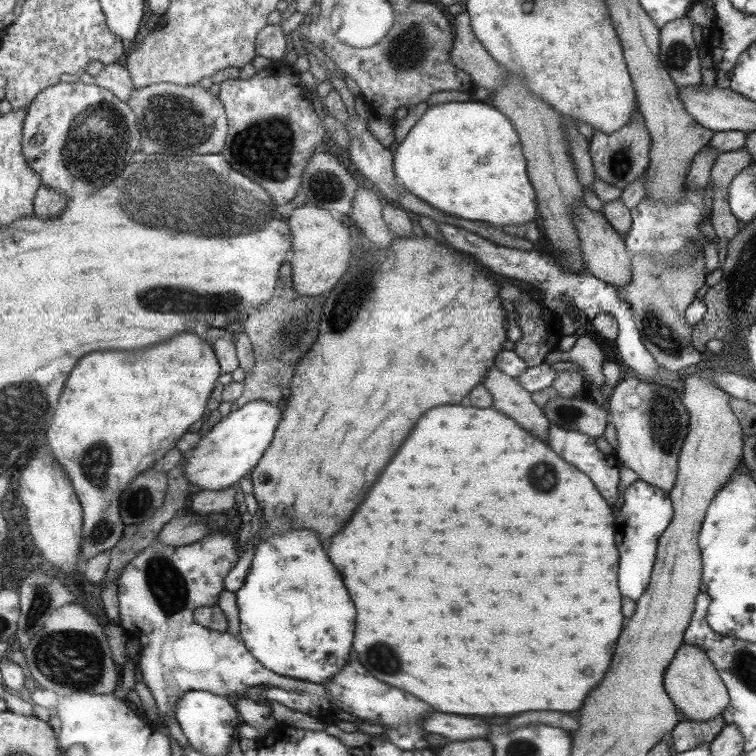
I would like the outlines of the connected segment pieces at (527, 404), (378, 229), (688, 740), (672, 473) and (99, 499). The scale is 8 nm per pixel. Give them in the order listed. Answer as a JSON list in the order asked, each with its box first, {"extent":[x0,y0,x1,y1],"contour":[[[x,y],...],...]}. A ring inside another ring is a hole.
[{"extent":[483,366,552,443],"contour":[[[491,366],[487,381],[483,384],[493,396],[493,408],[504,410],[504,414],[512,414],[516,422],[528,426],[532,434],[540,434],[540,438],[546,443],[552,424],[532,400],[531,392],[524,390],[517,379],[504,374],[496,366]]]},{"extent":[349,187,395,249],"contour":[[[359,187],[355,204],[352,205],[349,217],[352,225],[362,230],[372,245],[384,249],[390,247],[395,235],[383,222],[380,197],[372,189]]]},{"extent":[670,714,726,753],"contour":[[[721,714],[705,722],[681,721],[670,736],[674,738],[674,750],[682,753],[700,744],[712,743],[726,726]]]},{"extent":[606,377,691,495],"contour":[[[633,377],[620,379],[608,401],[606,409],[612,415],[618,437],[614,455],[622,466],[634,470],[640,480],[670,495],[678,480],[679,454],[691,422],[690,412],[687,405],[682,404],[680,394],[658,381]]]},{"extent":[46,332,220,562],"contour":[[[184,332],[184,334],[176,334],[176,336],[168,339],[168,342],[160,342],[160,346],[150,346],[144,350],[130,350],[130,352],[96,352],[96,354],[88,354],[84,356],[84,362],[80,362],[80,366],[76,366],[76,370],[72,372],[72,378],[68,378],[66,386],[64,386],[64,398],[60,397],[60,408],[56,409],[54,420],[50,425],[50,430],[46,433],[46,446],[58,461],[66,468],[70,475],[71,482],[74,484],[75,493],[80,497],[80,502],[84,508],[84,544],[83,553],[84,562],[90,558],[94,558],[96,554],[100,554],[103,550],[114,548],[119,544],[124,536],[126,524],[123,522],[121,498],[123,498],[124,490],[131,485],[136,477],[140,476],[145,470],[154,468],[156,460],[164,458],[166,452],[170,452],[172,448],[176,448],[176,442],[188,432],[188,428],[198,423],[202,419],[202,414],[206,410],[206,402],[210,398],[210,392],[214,390],[214,384],[220,376],[220,365],[216,358],[215,350],[210,348],[212,344],[208,341],[201,340],[196,332]],[[100,438],[108,438],[108,448],[104,442],[100,442]]]}]

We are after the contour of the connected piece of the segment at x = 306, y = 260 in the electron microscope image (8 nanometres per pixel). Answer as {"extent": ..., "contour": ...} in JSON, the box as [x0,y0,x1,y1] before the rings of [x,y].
{"extent":[289,203,350,296],"contour":[[[306,203],[289,212],[294,245],[291,264],[296,290],[306,296],[320,296],[334,288],[350,264],[350,234],[346,226],[334,220],[323,207]]]}

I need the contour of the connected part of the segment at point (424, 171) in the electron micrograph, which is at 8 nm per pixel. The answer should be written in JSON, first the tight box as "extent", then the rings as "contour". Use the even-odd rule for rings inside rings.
{"extent":[394,102,538,226],"contour":[[[482,102],[429,107],[399,143],[394,174],[413,195],[458,218],[508,226],[521,226],[537,218],[538,195],[526,176],[518,132],[503,111]]]}

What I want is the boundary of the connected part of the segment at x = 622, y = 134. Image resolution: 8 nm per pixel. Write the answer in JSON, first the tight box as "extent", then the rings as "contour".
{"extent":[589,108,651,191],"contour":[[[636,108],[636,112],[632,114],[632,121],[618,132],[604,134],[602,130],[594,130],[589,142],[589,150],[596,170],[596,179],[623,191],[636,181],[636,178],[640,178],[651,164],[651,148],[651,134],[647,130],[646,119],[639,108]]]}

